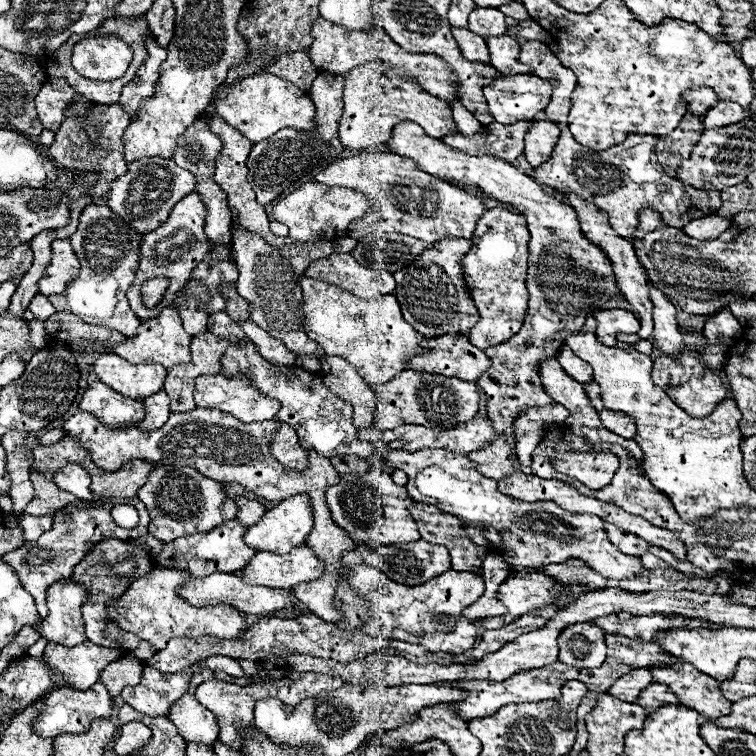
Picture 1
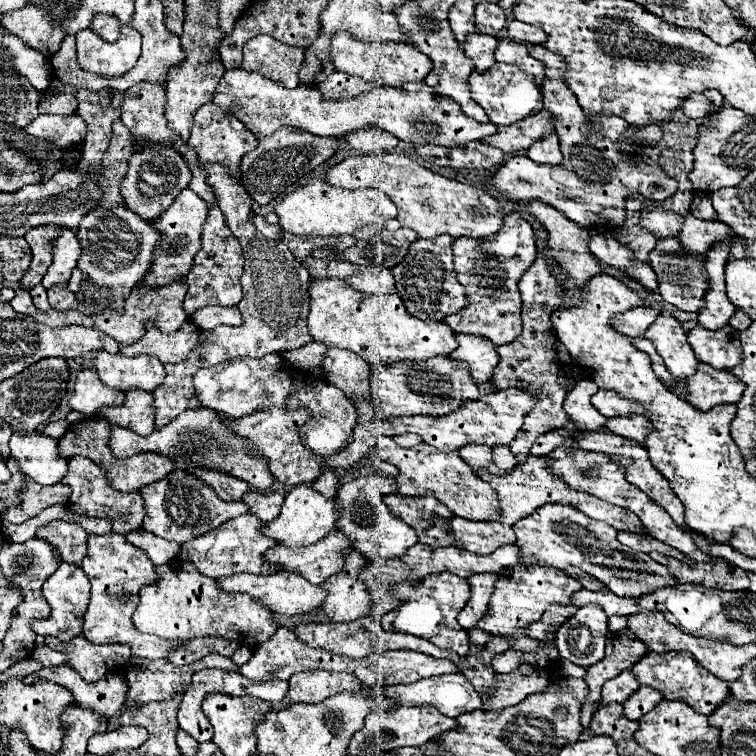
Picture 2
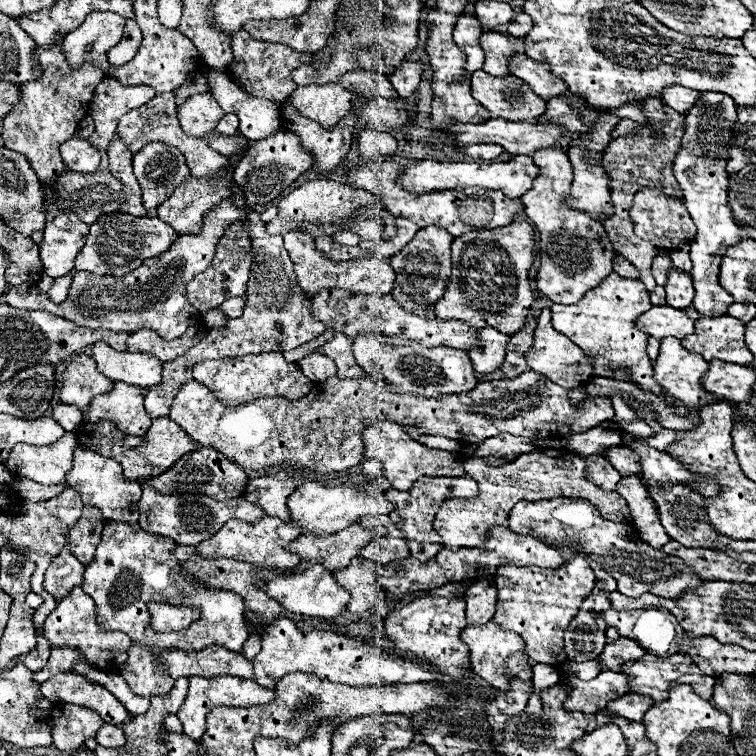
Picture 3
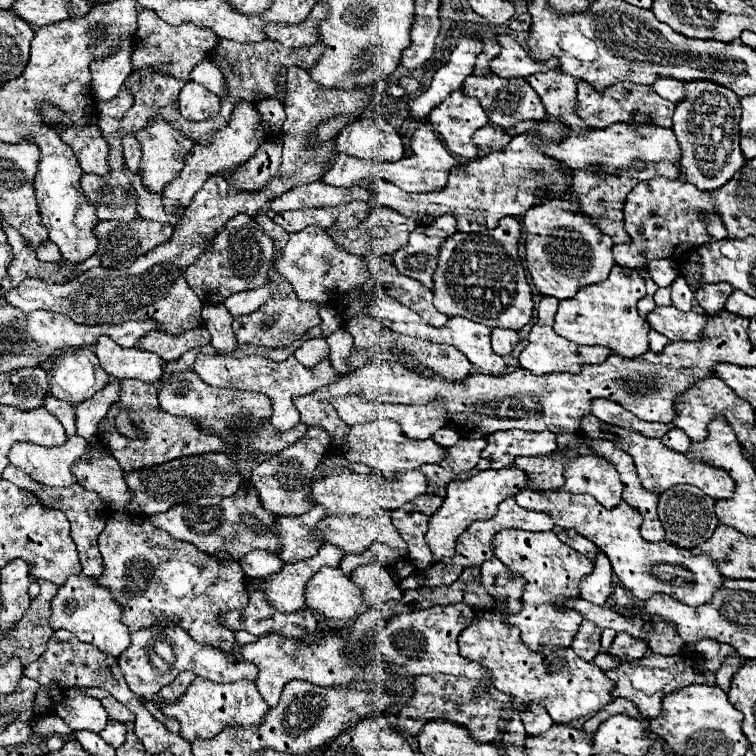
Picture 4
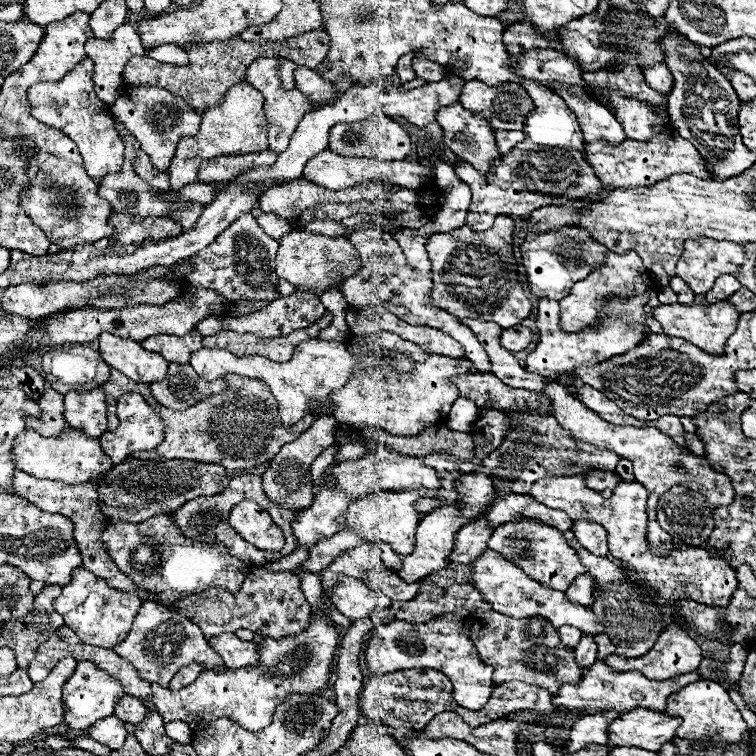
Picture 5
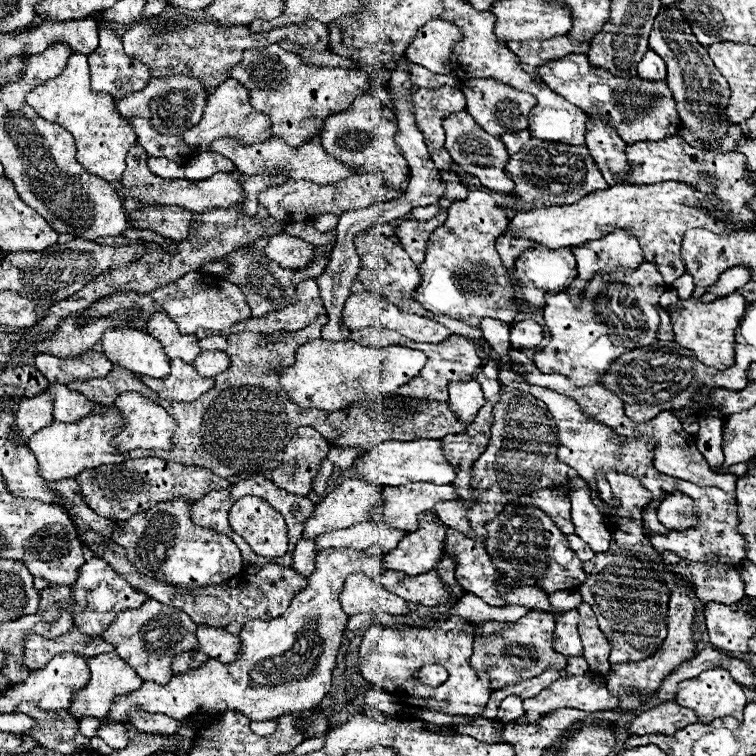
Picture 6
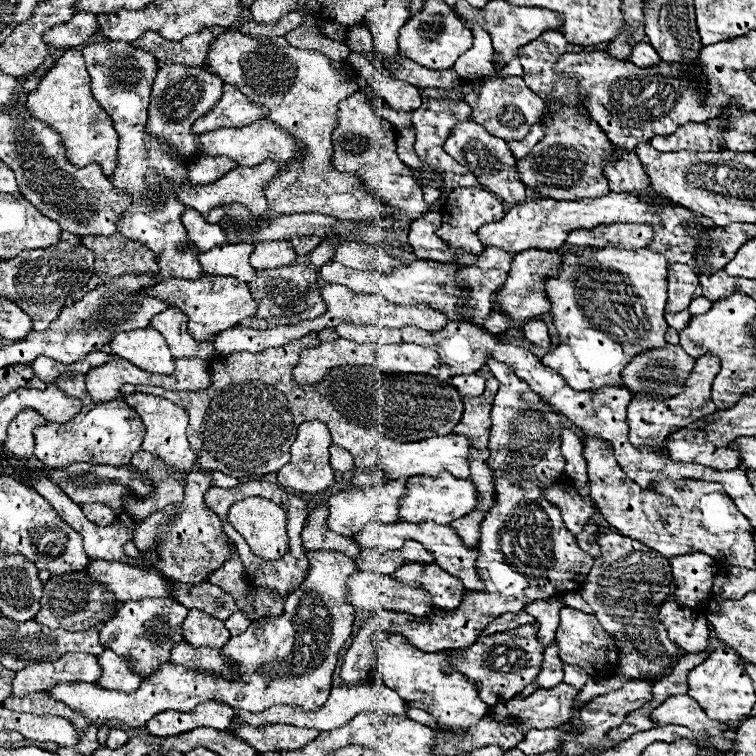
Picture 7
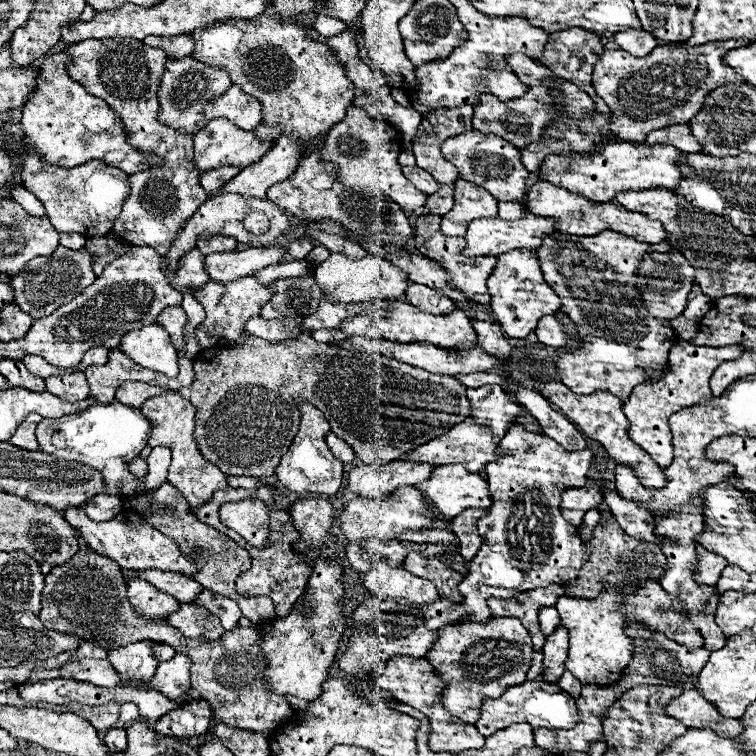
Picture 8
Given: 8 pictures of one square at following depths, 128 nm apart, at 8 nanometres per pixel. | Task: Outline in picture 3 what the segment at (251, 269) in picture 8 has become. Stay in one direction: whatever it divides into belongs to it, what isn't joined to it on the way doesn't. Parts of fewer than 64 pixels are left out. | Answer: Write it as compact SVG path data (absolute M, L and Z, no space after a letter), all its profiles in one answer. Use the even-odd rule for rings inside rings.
M288 232L284 236L284 246L290 252L290 258L294 262L294 272L296 272L296 280L300 290L308 296L314 298L318 292L322 290L334 290L334 288L342 288L348 292L356 292L356 294L372 294L372 292L380 292L380 294L390 294L392 286L394 286L394 278L396 272L390 266L390 260L386 256L374 254L370 258L356 258L356 260L330 260L326 258L320 250L316 250L316 242L312 234L306 232Z

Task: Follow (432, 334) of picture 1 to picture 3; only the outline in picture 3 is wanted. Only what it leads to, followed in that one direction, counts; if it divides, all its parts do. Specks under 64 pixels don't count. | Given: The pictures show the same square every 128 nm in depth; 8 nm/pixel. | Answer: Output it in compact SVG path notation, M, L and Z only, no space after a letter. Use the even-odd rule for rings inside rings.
M426 226L416 232L412 242L404 246L398 254L392 256L392 268L396 270L396 284L410 294L422 294L426 300L416 300L434 306L438 298L442 298L446 280L450 274L450 244L454 236L448 234L444 228Z

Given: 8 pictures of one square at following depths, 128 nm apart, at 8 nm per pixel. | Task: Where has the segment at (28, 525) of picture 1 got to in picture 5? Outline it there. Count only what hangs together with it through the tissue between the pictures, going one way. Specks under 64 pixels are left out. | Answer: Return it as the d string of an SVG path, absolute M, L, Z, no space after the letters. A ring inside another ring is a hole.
M16 470L14 474L14 482L16 482L16 492L34 502L36 506L40 506L42 510L48 510L48 512L58 512L58 514L64 514L68 518L72 518L74 522L74 528L76 528L76 544L78 544L78 550L82 554L82 566L86 570L92 570L94 574L100 574L104 576L104 580L110 584L110 586L116 586L124 592L130 592L130 594L136 594L140 596L142 600L156 600L158 594L154 592L148 592L148 590L142 590L138 588L124 572L118 570L118 566L114 564L112 556L108 554L108 550L104 548L102 544L102 532L106 528L106 518L104 514L100 514L98 510L98 492L96 492L96 486L92 482L84 482L84 484L76 484L76 486L64 486L60 482L48 482L48 480L38 480L38 478L32 478L30 474L24 474L20 470Z

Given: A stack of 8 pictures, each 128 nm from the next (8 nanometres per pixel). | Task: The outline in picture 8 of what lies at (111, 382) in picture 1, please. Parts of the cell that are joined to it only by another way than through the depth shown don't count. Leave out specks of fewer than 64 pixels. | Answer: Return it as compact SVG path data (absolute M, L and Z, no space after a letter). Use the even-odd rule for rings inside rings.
M160 324L126 332L122 336L120 350L148 370L160 372L168 378L178 376L178 352L170 342L168 332Z

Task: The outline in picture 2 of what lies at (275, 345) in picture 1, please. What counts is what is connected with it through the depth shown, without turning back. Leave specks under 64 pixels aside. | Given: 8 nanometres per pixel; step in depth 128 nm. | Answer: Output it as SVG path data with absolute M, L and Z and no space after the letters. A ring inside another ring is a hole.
M206 306L192 314L192 322L196 322L200 330L212 330L212 326L220 324L238 326L242 322L242 316L236 306Z

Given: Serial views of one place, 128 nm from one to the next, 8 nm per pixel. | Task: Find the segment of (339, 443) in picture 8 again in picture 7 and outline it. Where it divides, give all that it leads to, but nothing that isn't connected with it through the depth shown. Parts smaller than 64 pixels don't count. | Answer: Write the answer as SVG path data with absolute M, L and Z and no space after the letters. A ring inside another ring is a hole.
M332 444L332 446L330 446L330 464L332 464L332 468L338 470L338 472L348 472L348 470L354 468L354 458L352 458L352 454L350 454L348 450L344 450L342 446Z

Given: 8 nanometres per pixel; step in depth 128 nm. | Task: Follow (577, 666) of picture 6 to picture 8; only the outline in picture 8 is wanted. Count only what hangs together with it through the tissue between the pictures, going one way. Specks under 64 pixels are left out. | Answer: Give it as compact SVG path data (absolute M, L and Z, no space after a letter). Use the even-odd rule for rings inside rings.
M565 670L564 674L559 679L559 686L568 694L572 694L574 698L580 696L580 690L582 690L582 684L578 678L574 678L574 675L569 671Z

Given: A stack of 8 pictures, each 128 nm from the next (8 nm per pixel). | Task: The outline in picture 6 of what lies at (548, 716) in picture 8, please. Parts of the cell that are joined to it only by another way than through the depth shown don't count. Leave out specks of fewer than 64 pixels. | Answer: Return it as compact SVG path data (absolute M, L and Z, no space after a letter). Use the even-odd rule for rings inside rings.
M584 674L580 678L560 678L556 680L552 686L548 686L548 690L542 690L538 696L534 698L526 698L524 700L524 718L528 722L538 722L540 718L544 718L546 714L554 712L554 710L560 710L560 708L574 708L574 710L584 710L584 712L596 712L596 710L614 710L615 708L622 708L626 712L630 710L636 710L646 700L640 700L636 696L624 696L618 698L608 694L606 690L606 684L602 684L602 678L600 676L594 676L594 674Z

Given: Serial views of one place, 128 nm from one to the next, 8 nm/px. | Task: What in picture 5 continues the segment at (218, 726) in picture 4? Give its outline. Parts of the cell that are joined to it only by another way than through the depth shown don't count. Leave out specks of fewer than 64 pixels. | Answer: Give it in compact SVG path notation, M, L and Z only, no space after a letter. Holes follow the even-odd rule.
M322 612L310 614L310 624L296 636L284 638L254 638L256 650L260 656L258 666L246 668L226 668L226 670L204 670L196 682L184 686L176 692L152 684L150 700L164 718L164 722L186 722L194 732L202 730L208 722L228 716L250 732L264 730L272 724L276 706L286 702L290 694L308 694L314 696L320 690L328 688L330 666L334 660L334 650L338 642L338 630L334 622Z

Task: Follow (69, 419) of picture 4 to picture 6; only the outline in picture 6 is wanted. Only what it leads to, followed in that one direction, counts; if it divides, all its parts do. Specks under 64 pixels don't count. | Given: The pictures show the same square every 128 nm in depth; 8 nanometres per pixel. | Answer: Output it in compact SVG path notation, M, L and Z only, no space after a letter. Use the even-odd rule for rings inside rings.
M40 394L34 398L22 398L14 418L16 418L14 420L16 442L28 444L30 436L36 430L42 430L44 426L48 426L54 420L52 418L52 396Z

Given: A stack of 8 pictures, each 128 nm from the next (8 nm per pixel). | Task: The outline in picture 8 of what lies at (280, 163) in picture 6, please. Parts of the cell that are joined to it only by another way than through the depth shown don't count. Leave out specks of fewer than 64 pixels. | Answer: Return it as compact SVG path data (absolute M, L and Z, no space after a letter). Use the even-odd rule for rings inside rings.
M212 118L196 134L196 154L192 158L192 164L196 166L196 170L200 174L208 172L208 170L214 170L214 168L220 168L220 166L246 168L246 166L258 162L274 144L276 142L260 142L256 138L256 130L242 130L226 118Z

